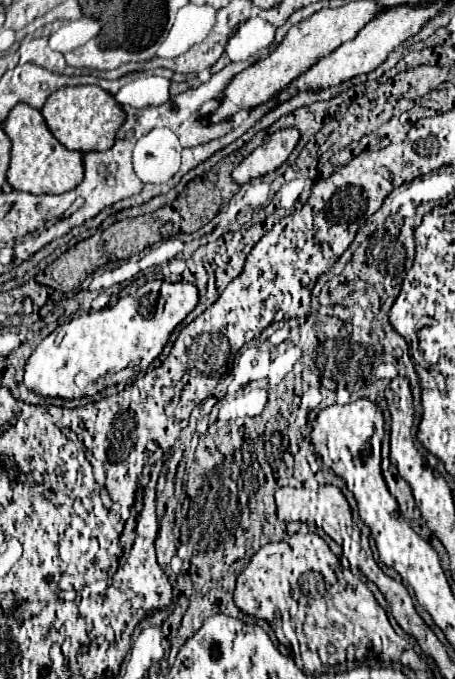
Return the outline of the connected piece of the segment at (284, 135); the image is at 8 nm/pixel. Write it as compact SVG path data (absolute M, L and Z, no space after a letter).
M296 127L290 129L280 129L276 133L270 135L270 139L256 147L234 171L232 171L232 179L236 183L248 183L256 177L262 177L274 169L278 169L286 157L294 151L296 143L300 139L300 131Z

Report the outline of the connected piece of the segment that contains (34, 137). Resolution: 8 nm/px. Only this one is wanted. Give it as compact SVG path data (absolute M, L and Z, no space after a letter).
M18 103L6 121L2 123L4 133L12 141L12 155L10 155L10 167L8 167L8 183L26 193L44 195L44 193L66 193L74 189L82 177L84 177L84 165L82 165L82 153L70 151L54 135L48 131L46 121L42 113L26 103Z

